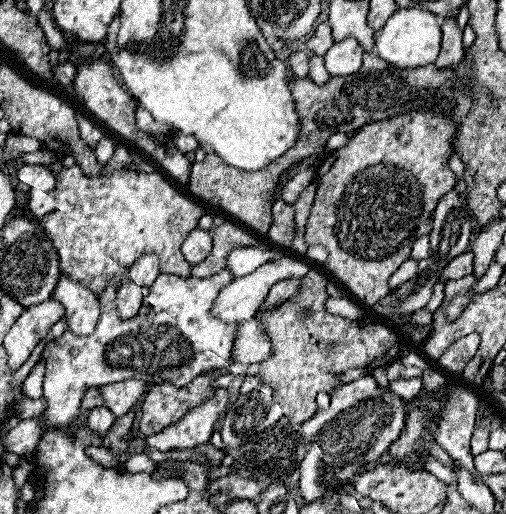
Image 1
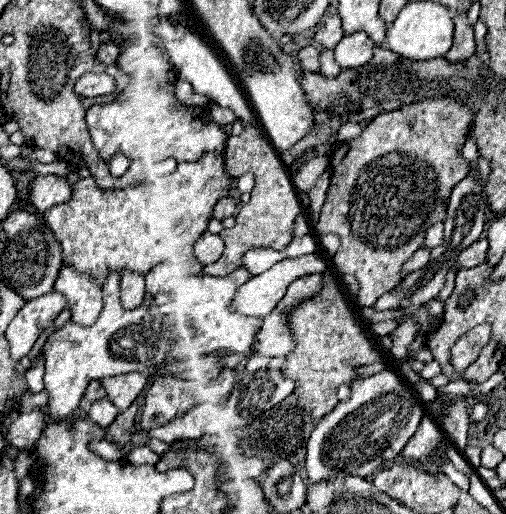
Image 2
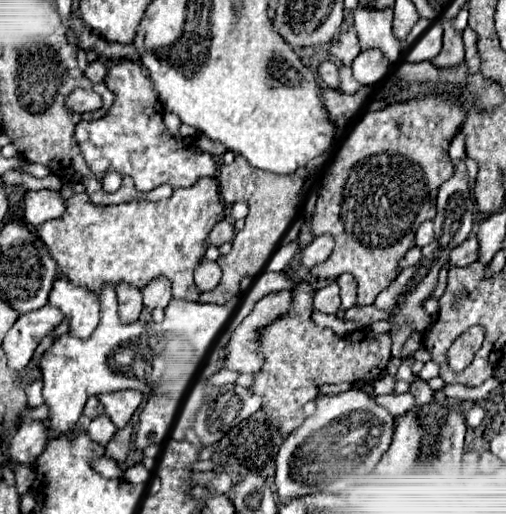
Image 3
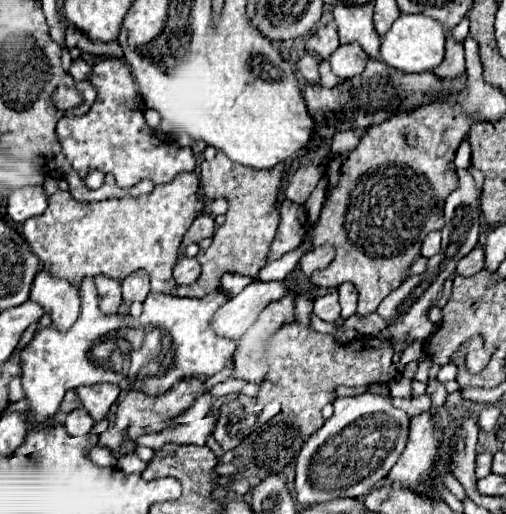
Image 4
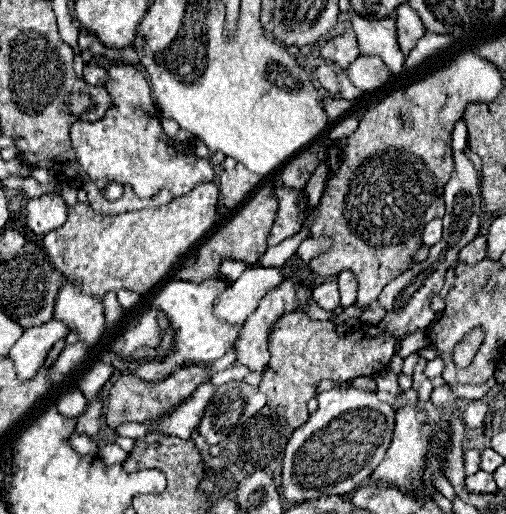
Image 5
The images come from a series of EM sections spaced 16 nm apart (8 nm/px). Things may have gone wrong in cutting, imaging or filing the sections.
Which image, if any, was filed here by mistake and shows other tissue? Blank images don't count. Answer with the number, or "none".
none

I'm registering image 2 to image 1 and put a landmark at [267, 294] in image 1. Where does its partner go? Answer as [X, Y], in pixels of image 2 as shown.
[285, 291]

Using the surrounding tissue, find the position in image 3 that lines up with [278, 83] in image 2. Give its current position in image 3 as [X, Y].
[298, 96]

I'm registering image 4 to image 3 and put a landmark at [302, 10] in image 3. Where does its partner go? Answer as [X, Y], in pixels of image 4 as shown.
[282, 4]

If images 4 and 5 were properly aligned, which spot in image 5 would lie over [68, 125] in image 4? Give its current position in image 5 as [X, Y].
[83, 131]

